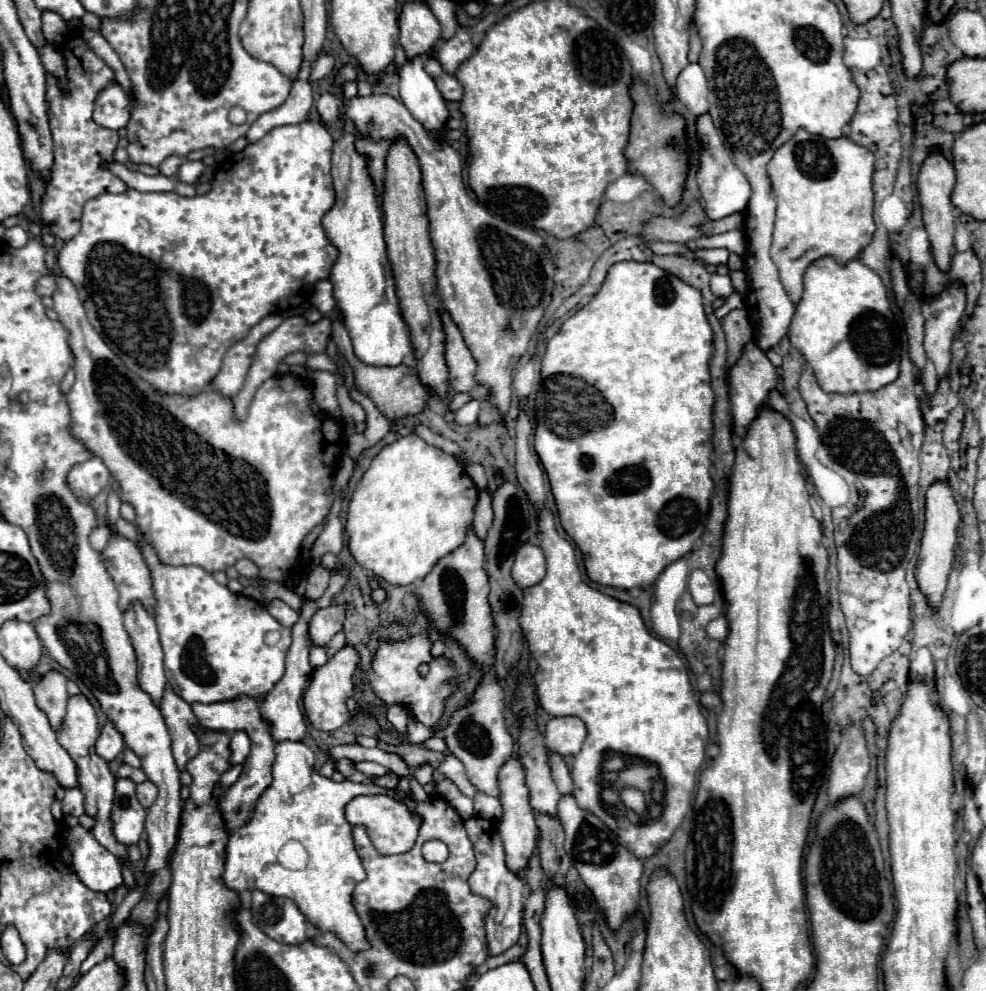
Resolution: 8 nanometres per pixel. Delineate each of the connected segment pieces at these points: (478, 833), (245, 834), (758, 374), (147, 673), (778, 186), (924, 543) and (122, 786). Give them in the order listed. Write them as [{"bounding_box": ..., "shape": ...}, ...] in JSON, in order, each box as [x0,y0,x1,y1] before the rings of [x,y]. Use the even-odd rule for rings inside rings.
[{"bounding_box":[465,817,525,955],"shape":[[[471,817],[469,821],[465,821],[465,829],[467,829],[471,843],[475,845],[475,857],[477,857],[477,867],[469,877],[469,885],[471,885],[473,893],[483,895],[493,903],[491,915],[485,921],[485,925],[487,925],[487,949],[489,949],[489,955],[499,955],[505,949],[513,947],[521,935],[525,881],[507,869],[503,843],[499,841],[499,833],[495,831],[493,821],[487,821],[481,817]]]},{"bounding_box":[223,741,393,951],"shape":[[[281,741],[281,743],[277,743],[271,787],[257,801],[257,807],[255,807],[249,823],[245,827],[229,833],[229,839],[227,839],[227,845],[225,845],[223,885],[231,891],[237,891],[237,893],[241,893],[245,889],[261,889],[267,895],[289,897],[309,917],[309,921],[313,925],[317,925],[323,931],[337,933],[337,937],[351,951],[361,951],[361,949],[369,947],[369,941],[367,941],[365,929],[363,929],[363,925],[361,925],[361,921],[355,913],[351,895],[353,895],[355,885],[359,881],[363,881],[365,871],[363,871],[359,855],[355,853],[355,845],[351,841],[351,825],[345,819],[345,805],[357,795],[369,795],[369,791],[373,795],[377,795],[377,793],[393,795],[393,791],[377,787],[377,785],[361,785],[361,783],[353,783],[353,781],[335,783],[327,777],[321,777],[315,771],[313,763],[315,763],[315,755],[305,743],[301,743],[301,741]],[[289,839],[303,843],[303,847],[307,849],[307,853],[309,853],[307,869],[291,871],[291,869],[285,869],[285,867],[279,865],[277,853]]]},{"bounding_box":[729,341,779,437],"shape":[[[755,341],[745,345],[741,359],[729,371],[729,395],[731,395],[731,411],[733,411],[733,429],[739,437],[745,437],[751,421],[755,421],[755,417],[759,417],[761,409],[767,407],[769,393],[777,387],[777,383],[779,383],[777,371],[771,365],[771,361],[767,359],[767,355],[755,345]]]},{"bounding_box":[125,605,167,707],"shape":[[[133,605],[125,611],[125,629],[131,637],[137,657],[139,687],[159,707],[167,679],[163,673],[163,649],[159,643],[155,619],[141,605]]]},{"bounding_box":[769,129,875,303],"shape":[[[799,129],[787,143],[783,143],[771,163],[769,163],[769,177],[773,183],[773,193],[777,199],[777,217],[773,229],[773,245],[771,257],[779,267],[781,283],[797,303],[803,295],[803,273],[819,257],[831,255],[837,263],[847,263],[855,259],[873,239],[875,223],[873,223],[873,189],[871,189],[871,175],[873,175],[873,157],[869,149],[863,145],[855,145],[847,137],[839,139],[825,139],[805,129]]]},{"bounding_box":[915,481,959,611],"shape":[[[937,481],[929,487],[927,491],[927,503],[925,503],[925,531],[921,539],[921,551],[915,567],[915,579],[919,583],[921,593],[927,599],[927,605],[937,611],[941,605],[945,587],[947,587],[947,577],[951,573],[953,565],[953,555],[955,555],[955,543],[957,543],[957,525],[959,525],[959,509],[953,499],[951,487],[945,481]]]},{"bounding_box":[111,779,147,845],"shape":[[[117,779],[115,785],[115,805],[111,819],[115,823],[113,833],[119,843],[133,845],[139,841],[145,829],[147,811],[141,807],[135,795],[135,783],[131,779]]]}]

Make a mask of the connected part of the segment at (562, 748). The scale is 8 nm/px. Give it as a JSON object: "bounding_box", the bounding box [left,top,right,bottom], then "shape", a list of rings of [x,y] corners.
{"bounding_box":[545,717,587,755],"shape":[[[553,717],[545,727],[549,751],[559,755],[577,755],[587,737],[587,727],[579,717]]]}

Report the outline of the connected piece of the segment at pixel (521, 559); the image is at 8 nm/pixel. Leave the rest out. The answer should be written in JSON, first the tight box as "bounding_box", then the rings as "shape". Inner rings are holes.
{"bounding_box":[513,543,545,589],"shape":[[[523,543],[519,547],[515,565],[513,565],[513,579],[521,589],[537,585],[545,577],[545,557],[539,545]]]}

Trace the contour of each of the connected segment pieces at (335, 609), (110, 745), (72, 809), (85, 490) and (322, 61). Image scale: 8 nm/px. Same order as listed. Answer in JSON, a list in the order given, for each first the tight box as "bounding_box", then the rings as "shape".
[{"bounding_box":[309,605,345,647],"shape":[[[331,605],[327,609],[319,609],[309,621],[309,641],[315,647],[329,645],[331,637],[341,631],[345,619],[345,611],[341,605]]]},{"bounding_box":[95,723,123,763],"shape":[[[107,723],[95,743],[95,753],[105,759],[107,763],[113,761],[119,753],[123,751],[123,737],[119,735],[119,731],[113,727],[113,723]]]},{"bounding_box":[63,789,83,817],"shape":[[[67,789],[65,797],[63,797],[63,815],[75,815],[81,817],[83,815],[83,793],[81,789]]]},{"bounding_box":[69,457,111,497],"shape":[[[93,457],[81,465],[75,465],[69,473],[69,485],[77,497],[95,497],[101,489],[109,487],[111,473],[99,457]]]},{"bounding_box":[309,53,335,79],"shape":[[[321,53],[319,57],[317,57],[317,61],[315,61],[315,67],[313,67],[313,71],[311,71],[311,77],[309,79],[321,79],[321,77],[329,77],[329,75],[333,75],[333,71],[335,71],[335,59],[331,57],[331,55],[327,55],[327,53]]]}]

